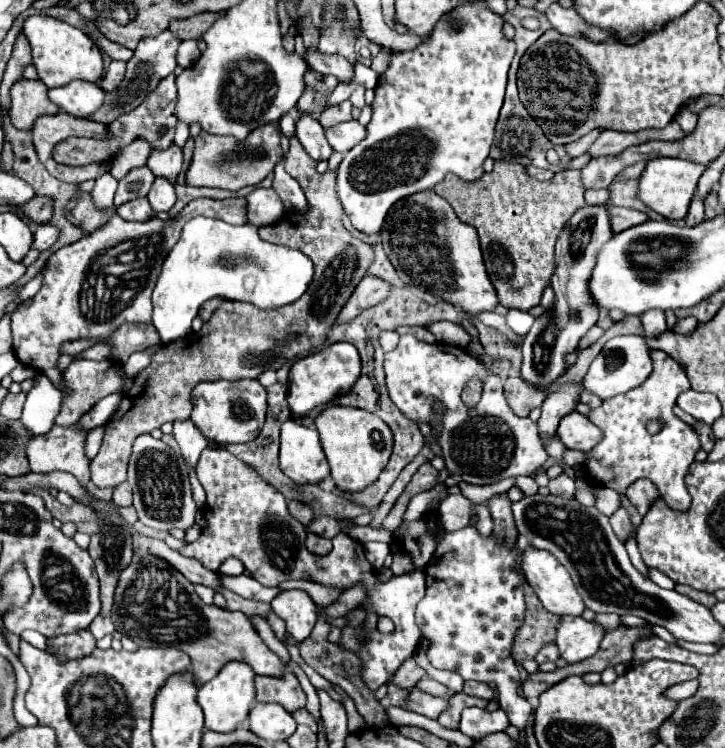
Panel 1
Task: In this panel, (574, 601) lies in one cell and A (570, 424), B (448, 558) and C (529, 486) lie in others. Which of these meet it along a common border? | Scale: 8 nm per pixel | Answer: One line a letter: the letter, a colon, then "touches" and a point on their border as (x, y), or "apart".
A: apart
B: touches (519, 564)
C: apart

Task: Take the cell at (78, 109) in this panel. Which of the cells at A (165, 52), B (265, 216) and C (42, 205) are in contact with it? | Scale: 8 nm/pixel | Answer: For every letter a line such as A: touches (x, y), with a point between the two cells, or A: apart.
A: touches (100, 106)
B: apart
C: apart

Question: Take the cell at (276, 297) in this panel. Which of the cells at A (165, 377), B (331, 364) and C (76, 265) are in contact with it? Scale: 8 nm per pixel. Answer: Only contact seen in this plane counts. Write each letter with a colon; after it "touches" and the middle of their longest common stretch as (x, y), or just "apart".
A: touches (291, 301)
B: apart
C: touches (173, 247)

